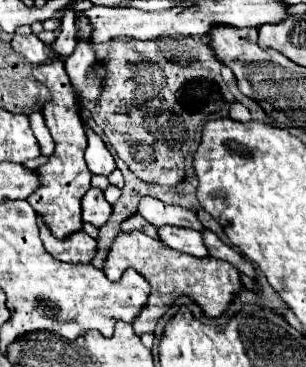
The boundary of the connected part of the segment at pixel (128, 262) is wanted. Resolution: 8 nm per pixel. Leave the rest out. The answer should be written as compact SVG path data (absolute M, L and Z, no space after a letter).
M120 233L114 241L114 247L110 249L110 255L106 259L104 273L108 275L108 279L118 281L126 269L136 269L154 287L148 305L142 309L142 315L132 325L134 331L138 331L138 335L152 333L158 319L170 305L174 305L178 297L192 299L206 317L216 319L234 303L236 295L242 291L240 273L234 267L230 267L230 263L222 263L214 257L194 259L192 255L170 249L160 239L146 237L144 233Z

